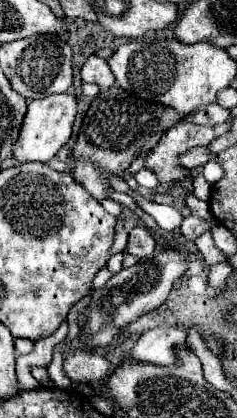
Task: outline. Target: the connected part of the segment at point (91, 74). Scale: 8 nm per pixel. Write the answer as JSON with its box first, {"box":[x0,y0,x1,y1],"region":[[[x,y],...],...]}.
{"box":[80,55,114,89],"region":[[[90,55],[86,63],[80,69],[80,77],[86,83],[96,83],[100,89],[108,89],[114,85],[114,75],[110,67],[106,65],[106,59],[100,59],[98,55]]]}

